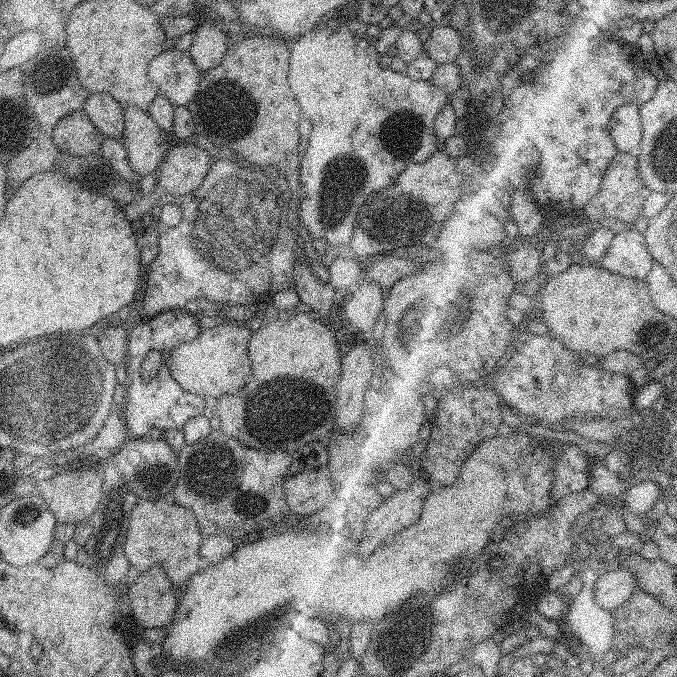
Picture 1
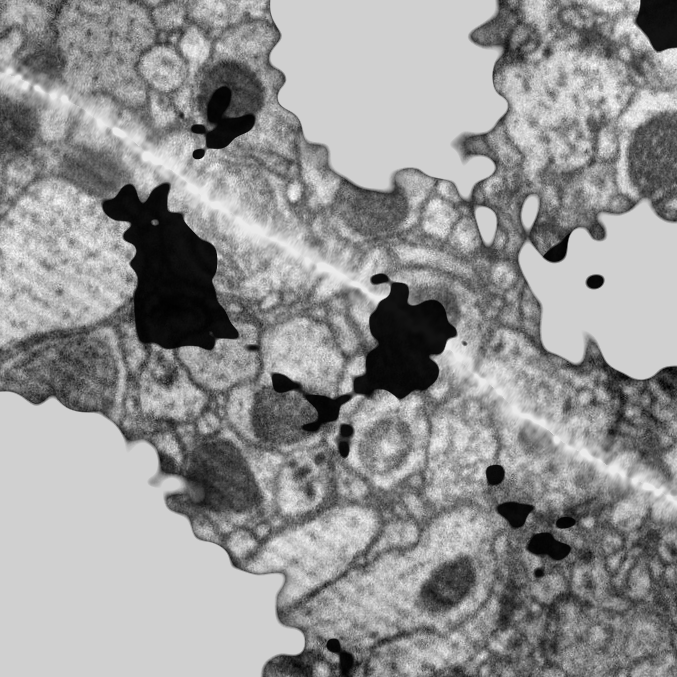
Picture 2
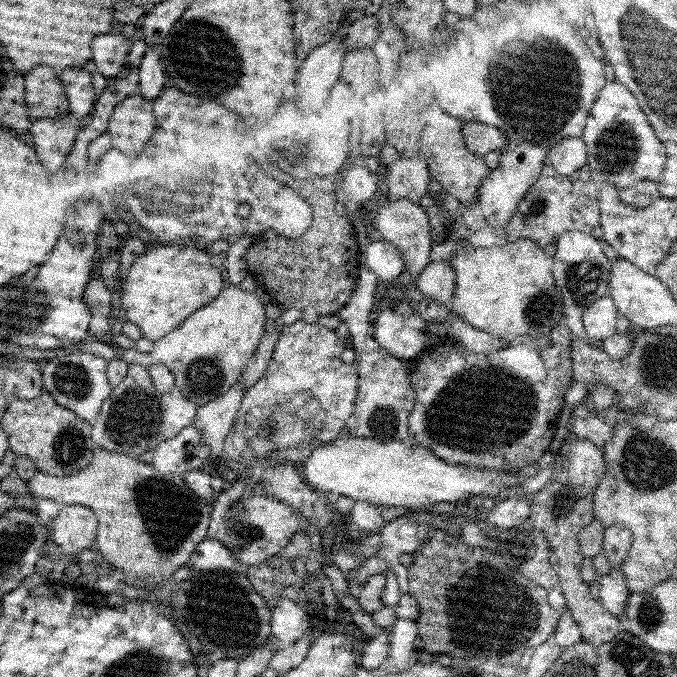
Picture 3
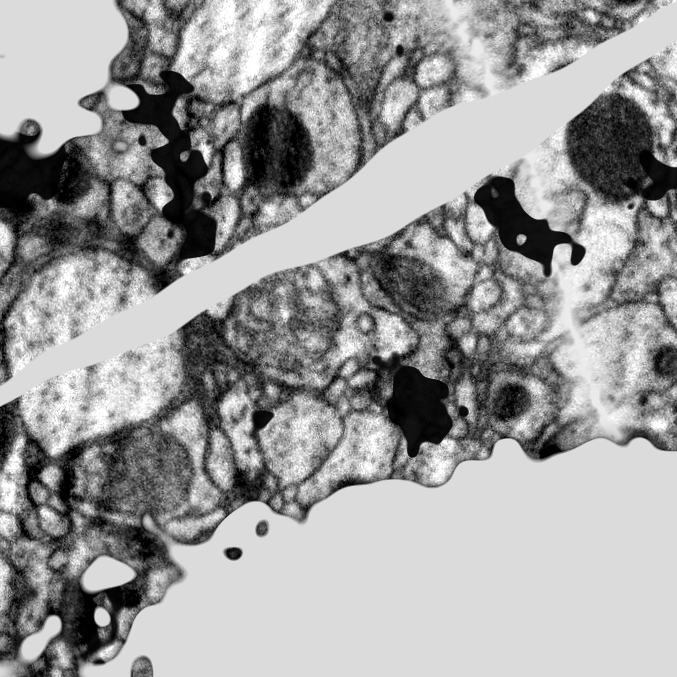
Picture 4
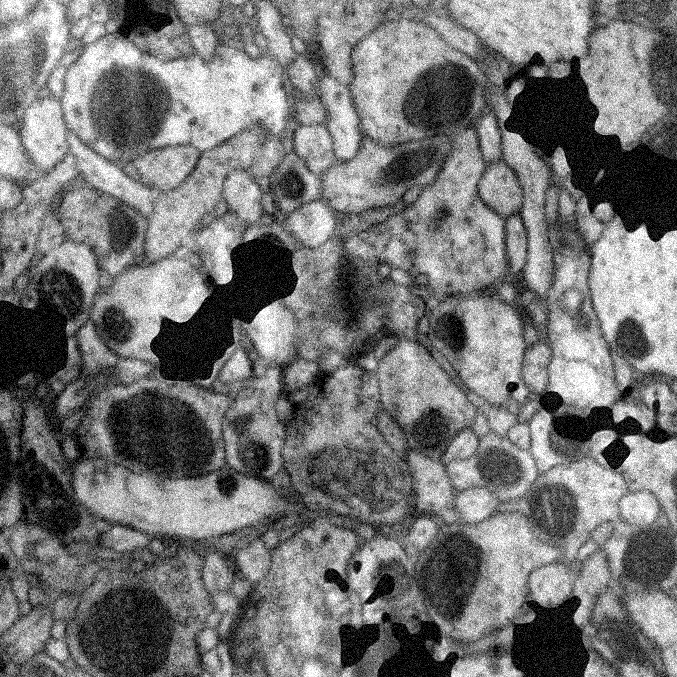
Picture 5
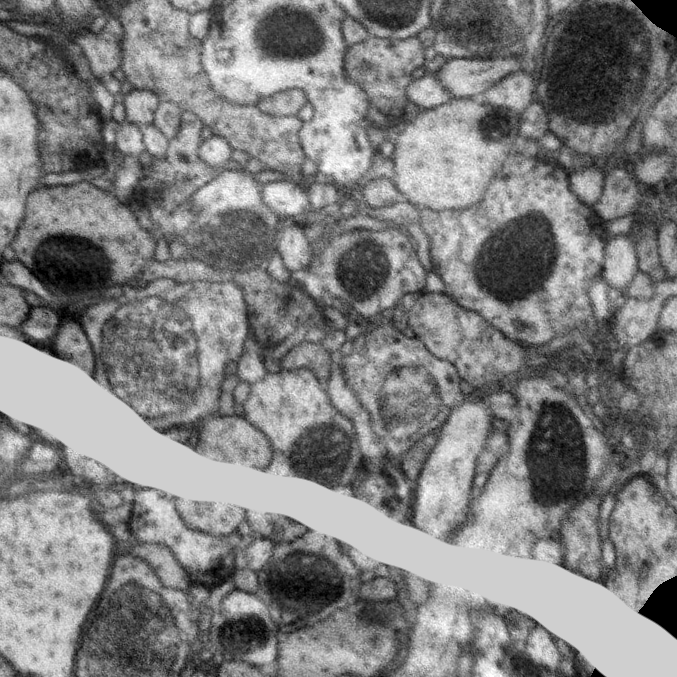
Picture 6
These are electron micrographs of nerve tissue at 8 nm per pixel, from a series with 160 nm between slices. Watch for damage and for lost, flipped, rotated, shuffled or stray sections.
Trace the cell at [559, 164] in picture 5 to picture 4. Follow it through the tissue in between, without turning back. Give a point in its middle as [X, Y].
[165, 195]

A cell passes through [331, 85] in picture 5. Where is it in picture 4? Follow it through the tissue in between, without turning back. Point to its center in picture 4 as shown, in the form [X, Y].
[402, 95]

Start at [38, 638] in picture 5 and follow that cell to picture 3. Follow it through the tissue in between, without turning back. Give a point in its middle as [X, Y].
[565, 507]

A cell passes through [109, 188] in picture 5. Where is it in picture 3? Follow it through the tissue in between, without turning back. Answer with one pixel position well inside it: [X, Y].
[570, 155]

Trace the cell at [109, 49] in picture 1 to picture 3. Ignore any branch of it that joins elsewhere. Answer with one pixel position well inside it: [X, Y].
[43, 15]

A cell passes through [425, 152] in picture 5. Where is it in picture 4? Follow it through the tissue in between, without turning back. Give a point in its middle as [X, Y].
[427, 274]

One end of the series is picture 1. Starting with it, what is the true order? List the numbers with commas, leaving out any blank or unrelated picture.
1, 2, 6, 4, 3, 5

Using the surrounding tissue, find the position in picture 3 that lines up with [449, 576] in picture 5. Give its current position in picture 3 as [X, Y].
[167, 524]

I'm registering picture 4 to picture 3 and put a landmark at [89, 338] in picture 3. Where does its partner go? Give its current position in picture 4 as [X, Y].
[224, 499]

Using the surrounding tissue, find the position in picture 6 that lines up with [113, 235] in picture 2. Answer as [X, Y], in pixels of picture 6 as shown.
[50, 506]

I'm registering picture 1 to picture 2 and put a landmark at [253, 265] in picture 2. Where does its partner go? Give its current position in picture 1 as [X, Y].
[239, 270]

